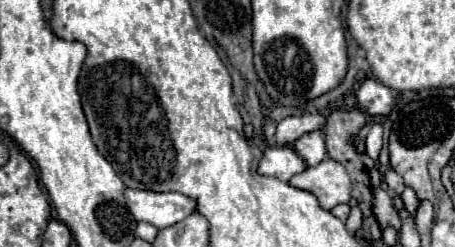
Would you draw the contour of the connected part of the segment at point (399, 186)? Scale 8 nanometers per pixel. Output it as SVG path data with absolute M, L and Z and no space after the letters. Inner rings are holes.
M387 170L387 172L385 172L385 182L387 182L387 186L389 186L393 192L397 192L397 194L405 190L405 184L403 184L401 176L399 176L395 170Z

